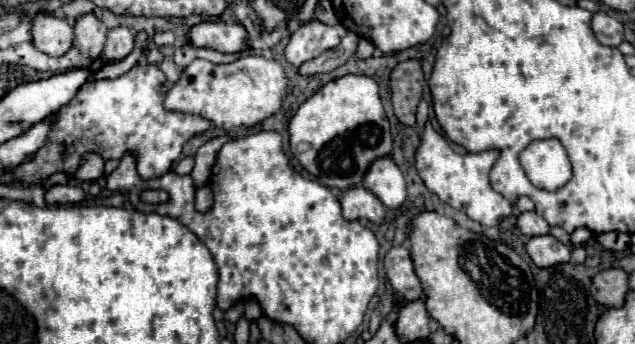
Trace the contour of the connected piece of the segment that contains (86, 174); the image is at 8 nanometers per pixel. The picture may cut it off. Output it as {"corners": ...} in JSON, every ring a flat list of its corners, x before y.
{"corners":[[86,155,74,177,78,181,98,181,102,175,104,175,104,159,98,155]]}

